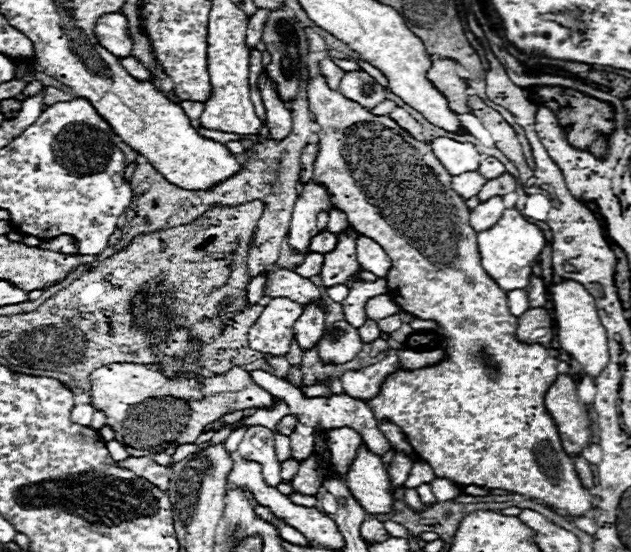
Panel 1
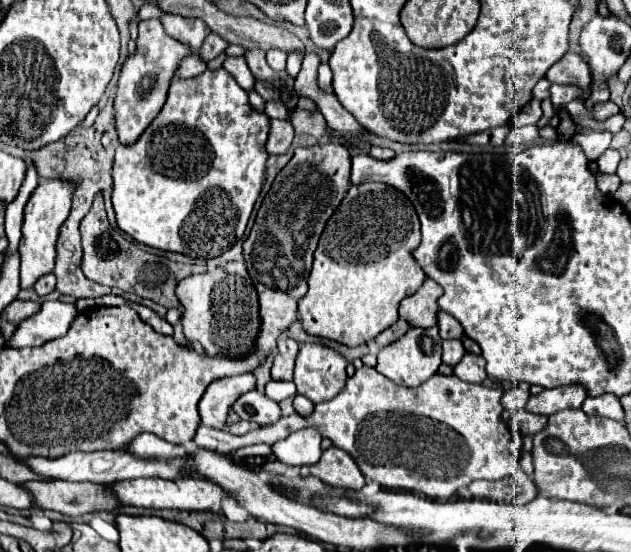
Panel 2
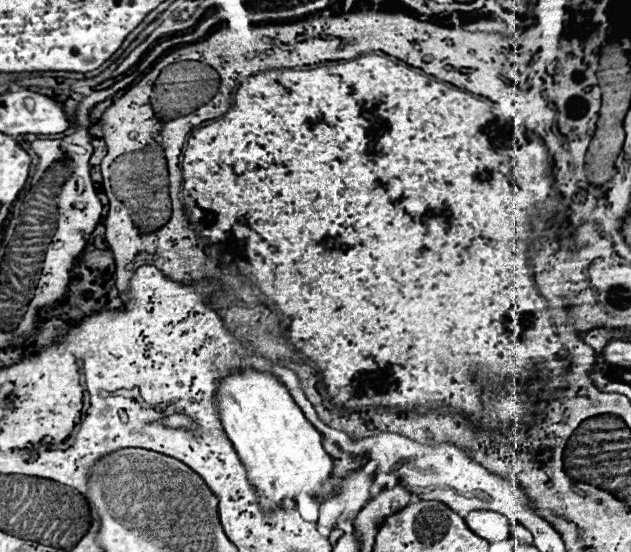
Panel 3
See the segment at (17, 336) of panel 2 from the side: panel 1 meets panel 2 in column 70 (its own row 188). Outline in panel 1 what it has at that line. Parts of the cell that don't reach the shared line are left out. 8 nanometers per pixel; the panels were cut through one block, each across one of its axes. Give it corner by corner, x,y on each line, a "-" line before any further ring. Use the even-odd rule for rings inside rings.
310,182
304,186
304,192
298,196
298,202
292,212
292,222
288,230
288,244
294,252
308,254
312,236
318,234
316,216
320,210
332,210
330,196
326,194
324,186

